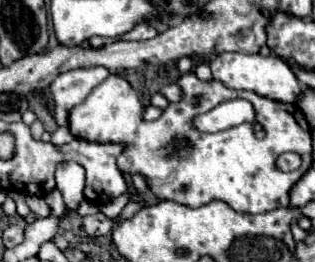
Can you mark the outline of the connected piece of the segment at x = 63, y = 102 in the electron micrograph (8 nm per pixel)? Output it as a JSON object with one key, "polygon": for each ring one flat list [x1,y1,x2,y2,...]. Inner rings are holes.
{"polygon":[[91,67,91,69,73,69,67,73,61,73,51,85,49,85,49,97,51,97,51,113,57,125,67,125,69,111,83,103,85,97,93,87,97,87,105,77,109,77,109,71,105,67]]}

